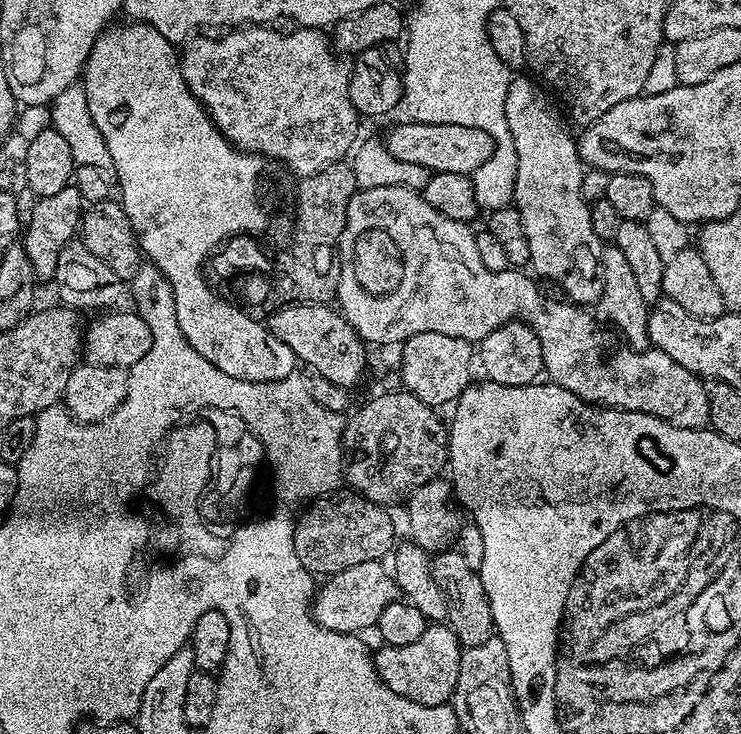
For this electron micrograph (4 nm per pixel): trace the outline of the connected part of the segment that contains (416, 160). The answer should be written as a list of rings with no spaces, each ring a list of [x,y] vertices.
[[[408,124],[396,125],[388,134],[386,147],[394,159],[424,167],[429,173],[445,172],[471,176],[492,156],[492,136],[477,128],[453,124]]]

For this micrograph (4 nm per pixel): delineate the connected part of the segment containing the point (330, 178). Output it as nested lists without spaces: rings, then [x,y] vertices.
[[[337,162],[318,170],[312,176],[303,177],[299,184],[294,205],[298,207],[301,219],[297,229],[293,267],[287,268],[285,290],[290,294],[293,304],[330,302],[336,300],[340,281],[338,245],[346,226],[346,210],[350,206],[350,198],[358,190],[355,175],[351,163]]]

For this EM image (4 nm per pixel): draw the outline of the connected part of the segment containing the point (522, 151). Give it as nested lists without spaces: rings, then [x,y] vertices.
[[[513,77],[508,83],[506,92],[506,120],[510,126],[512,141],[515,142],[518,162],[513,201],[514,206],[519,210],[523,230],[526,231],[529,243],[529,265],[537,277],[542,276],[558,284],[571,303],[590,306],[601,296],[604,285],[601,266],[604,242],[594,233],[589,212],[591,205],[581,194],[581,182],[585,173],[584,163],[575,137],[568,132],[567,119],[563,111],[558,104],[557,106],[554,104],[555,99],[549,91],[539,81],[530,78]]]

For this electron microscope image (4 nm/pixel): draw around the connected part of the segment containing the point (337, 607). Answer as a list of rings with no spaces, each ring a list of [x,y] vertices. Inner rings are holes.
[[[381,561],[361,562],[359,566],[350,566],[350,570],[333,572],[325,584],[319,585],[310,611],[312,619],[323,628],[332,632],[364,634],[367,628],[375,629],[382,618],[382,610],[398,598],[398,587],[395,575],[384,572]]]

